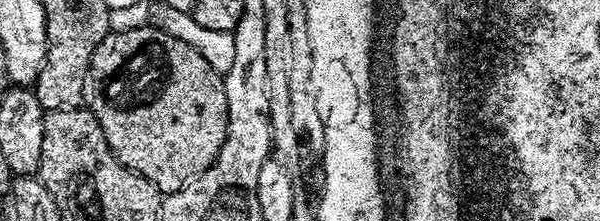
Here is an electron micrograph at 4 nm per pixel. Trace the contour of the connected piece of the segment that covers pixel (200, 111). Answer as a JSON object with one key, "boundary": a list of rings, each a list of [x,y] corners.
{"boundary":[[[151,24],[144,25],[133,26],[130,30],[114,29],[106,34],[105,39],[95,48],[95,52],[91,56],[89,77],[87,79],[88,85],[91,87],[91,94],[93,90],[91,109],[103,128],[103,136],[111,148],[111,152],[118,160],[128,170],[134,170],[136,174],[143,176],[151,184],[155,184],[158,191],[172,192],[181,190],[188,182],[194,182],[215,161],[223,148],[223,140],[227,136],[227,120],[229,119],[227,116],[225,80],[219,72],[215,72],[215,68],[211,68],[211,64],[207,64],[207,60],[203,60],[203,56],[199,56],[199,52],[195,52],[195,48],[191,48],[191,44],[187,44],[183,40],[175,40],[175,36],[167,36],[167,32],[157,30]]]}

